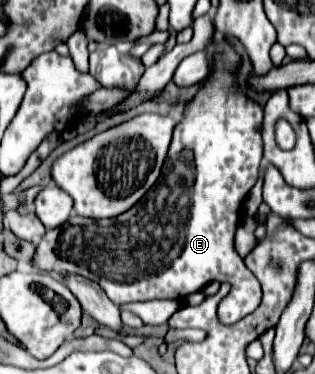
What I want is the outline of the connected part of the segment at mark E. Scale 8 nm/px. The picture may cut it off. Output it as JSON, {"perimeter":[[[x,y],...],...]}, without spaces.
{"perimeter":[[[213,38],[213,42],[207,46],[207,52],[211,56],[213,68],[207,82],[185,104],[183,116],[173,130],[173,140],[161,176],[153,188],[139,200],[137,206],[117,218],[93,220],[73,214],[65,226],[47,230],[47,234],[37,244],[37,254],[33,258],[33,264],[41,272],[77,272],[89,280],[95,280],[117,306],[155,298],[183,300],[187,294],[199,292],[207,282],[229,282],[231,290],[217,309],[219,320],[225,325],[241,320],[261,304],[261,284],[237,254],[235,232],[243,218],[245,198],[259,178],[263,140],[257,132],[257,126],[263,122],[263,108],[259,102],[249,98],[243,84],[237,82],[241,56],[235,52],[229,40]]]}

